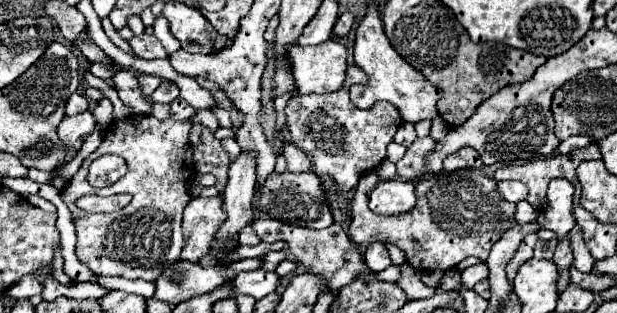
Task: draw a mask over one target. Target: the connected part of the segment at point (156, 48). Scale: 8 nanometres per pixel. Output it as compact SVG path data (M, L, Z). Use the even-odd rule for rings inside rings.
M140 35L140 37L132 37L128 41L134 49L134 53L142 59L162 59L166 57L166 51L162 47L162 43L154 37L154 35Z

